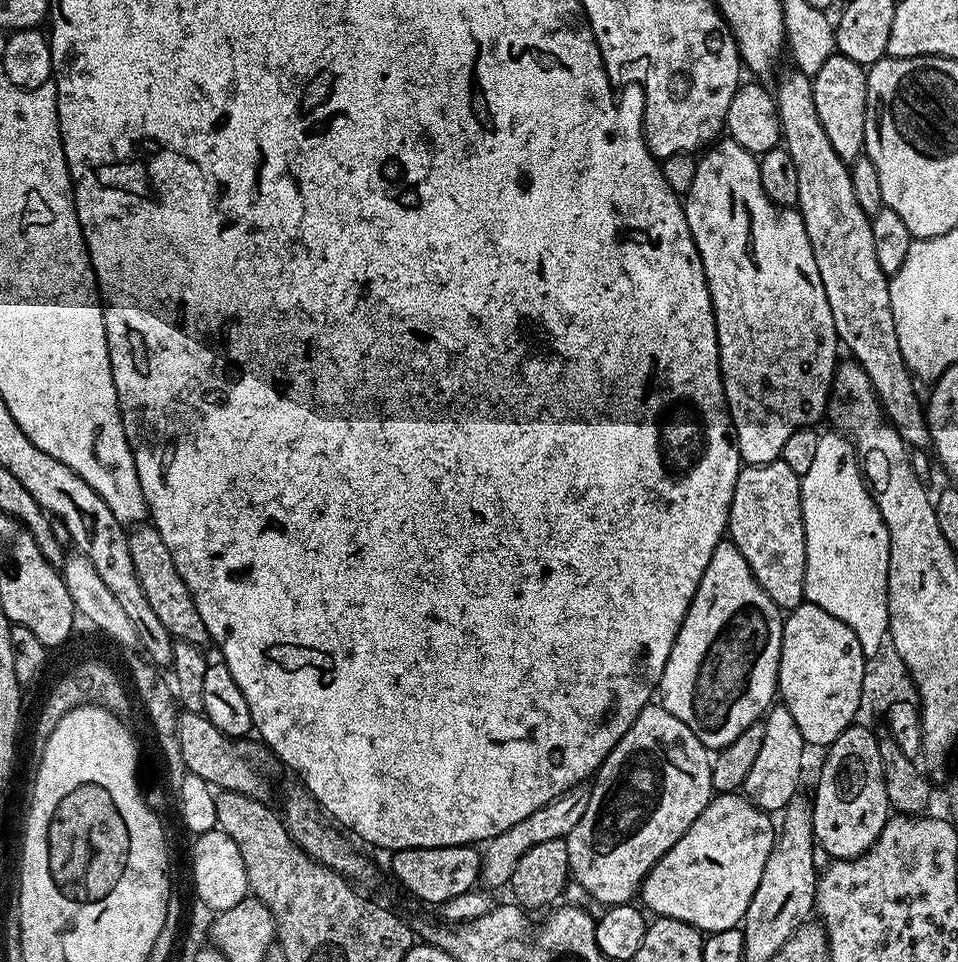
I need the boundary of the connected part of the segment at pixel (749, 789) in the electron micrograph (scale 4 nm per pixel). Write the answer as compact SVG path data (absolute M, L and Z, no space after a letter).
M782 702L773 703L762 717L764 733L762 746L758 750L758 758L754 758L754 766L750 766L750 774L744 779L743 795L749 802L769 814L783 813L791 800L797 799L800 788L800 775L804 772L804 751L806 745L802 738L802 730L794 723L790 710Z

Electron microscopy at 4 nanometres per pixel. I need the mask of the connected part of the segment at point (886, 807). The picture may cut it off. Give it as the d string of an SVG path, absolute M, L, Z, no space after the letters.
M853 722L833 744L823 753L824 765L820 768L820 781L816 784L816 800L812 804L812 832L821 849L829 852L832 860L852 860L882 834L890 815L890 805L886 794L886 782L882 774L882 754L873 729L863 728L860 722Z

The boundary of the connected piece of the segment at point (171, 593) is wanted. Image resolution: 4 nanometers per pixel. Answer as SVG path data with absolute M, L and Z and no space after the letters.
M151 523L137 524L128 532L130 562L134 562L134 574L138 574L138 582L142 586L142 594L146 594L146 602L150 602L154 614L162 621L162 626L176 640L184 640L187 644L204 646L210 637L206 630L206 622L202 622L202 614L198 614L198 606L182 578L178 574L178 566L174 566L174 558L170 558L170 550L166 550L166 542L162 542L162 534Z

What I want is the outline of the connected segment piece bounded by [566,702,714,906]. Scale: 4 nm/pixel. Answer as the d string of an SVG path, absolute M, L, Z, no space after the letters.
M649 702L594 773L596 785L591 785L586 814L578 818L578 826L566 837L571 879L575 883L577 880L600 906L635 901L650 869L690 830L694 818L711 802L714 795L712 761L709 749L698 742L686 722L678 722L663 704Z

